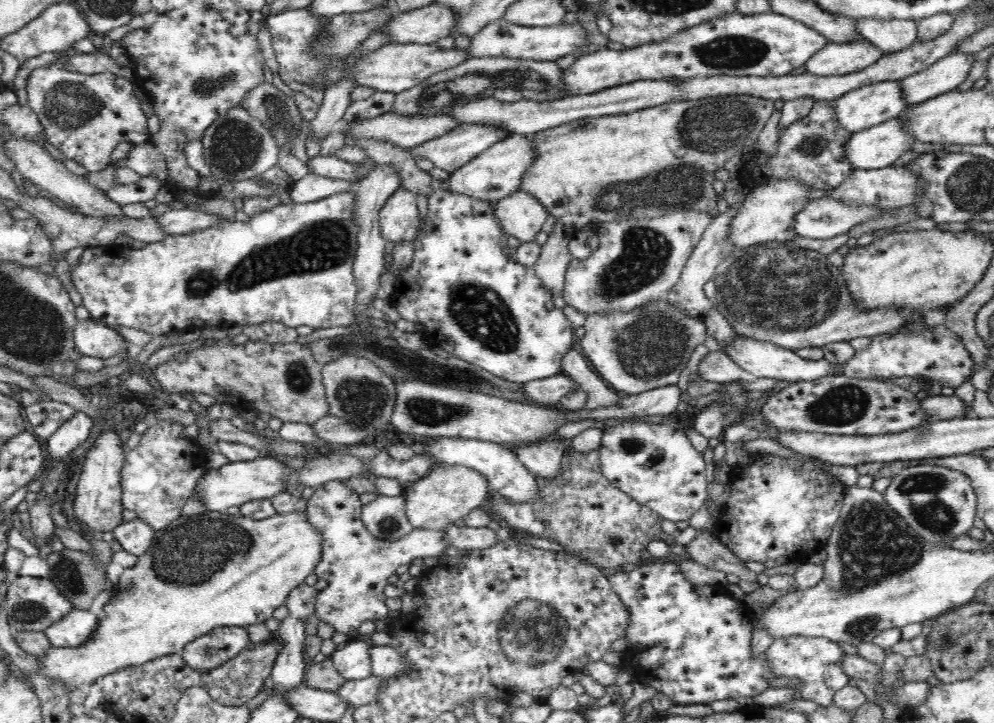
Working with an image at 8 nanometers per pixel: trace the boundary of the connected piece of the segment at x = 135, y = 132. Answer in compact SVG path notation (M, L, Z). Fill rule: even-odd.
M65 55L54 64L33 69L28 76L26 90L27 106L38 115L44 127L45 138L65 155L65 158L76 160L88 172L96 172L110 165L110 154L118 142L132 144L146 143L150 139L146 114L140 107L138 87L134 80L111 72L96 74L70 71L64 65Z

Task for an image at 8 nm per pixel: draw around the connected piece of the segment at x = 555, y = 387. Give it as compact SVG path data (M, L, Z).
M563 373L523 383L522 387L528 403L538 406L557 406L559 400L572 389L580 389L579 384Z

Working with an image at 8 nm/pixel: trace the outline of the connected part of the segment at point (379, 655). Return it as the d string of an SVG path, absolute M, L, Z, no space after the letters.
M372 645L369 651L373 676L382 679L400 678L402 673L407 673L409 664L394 648L387 645Z

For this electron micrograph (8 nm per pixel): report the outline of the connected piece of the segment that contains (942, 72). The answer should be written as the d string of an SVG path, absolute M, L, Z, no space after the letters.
M972 53L947 54L928 68L899 80L902 98L908 104L918 104L938 94L954 91L966 80L972 64Z

